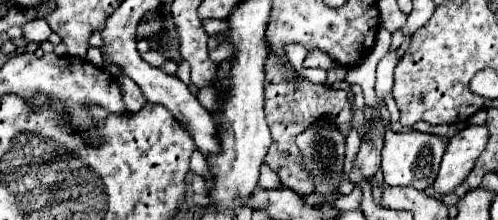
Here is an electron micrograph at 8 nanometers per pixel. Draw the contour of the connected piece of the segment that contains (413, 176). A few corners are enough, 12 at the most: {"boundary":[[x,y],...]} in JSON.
{"boundary":[[385,133],[385,185],[429,189],[445,153],[437,135]]}

